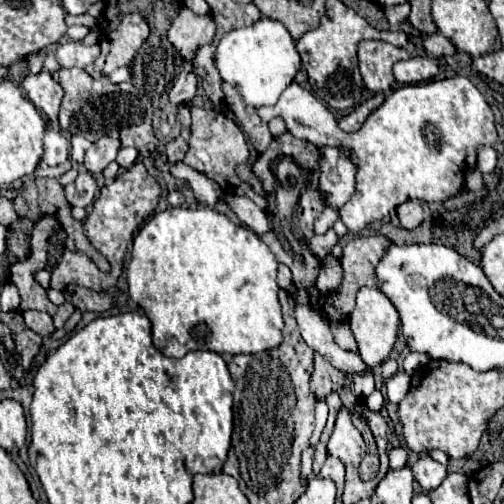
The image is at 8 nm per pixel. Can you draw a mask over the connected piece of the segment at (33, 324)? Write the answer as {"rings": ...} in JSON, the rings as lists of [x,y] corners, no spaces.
{"rings":[[[22,311],[22,317],[26,321],[26,325],[42,335],[42,337],[48,337],[52,331],[54,331],[54,325],[52,325],[52,317],[46,313],[46,311]]]}

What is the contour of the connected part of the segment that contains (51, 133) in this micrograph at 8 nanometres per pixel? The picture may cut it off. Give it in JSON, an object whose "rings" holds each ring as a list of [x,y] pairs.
{"rings":[[[48,129],[44,137],[44,157],[42,161],[50,167],[60,165],[68,159],[70,155],[70,141],[58,131],[58,129]]]}

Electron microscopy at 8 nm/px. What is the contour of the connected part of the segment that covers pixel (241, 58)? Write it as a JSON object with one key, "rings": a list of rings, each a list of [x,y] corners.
{"rings":[[[262,17],[258,23],[234,29],[222,37],[216,49],[216,65],[220,77],[228,81],[248,105],[258,109],[262,105],[276,105],[280,93],[300,71],[300,55],[288,29],[280,21]]]}

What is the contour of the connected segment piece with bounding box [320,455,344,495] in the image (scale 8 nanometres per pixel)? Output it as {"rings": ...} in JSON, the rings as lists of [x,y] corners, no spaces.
{"rings":[[[328,455],[322,471],[320,471],[320,477],[322,479],[332,479],[338,487],[338,495],[342,495],[342,487],[344,487],[344,465],[340,459]]]}

